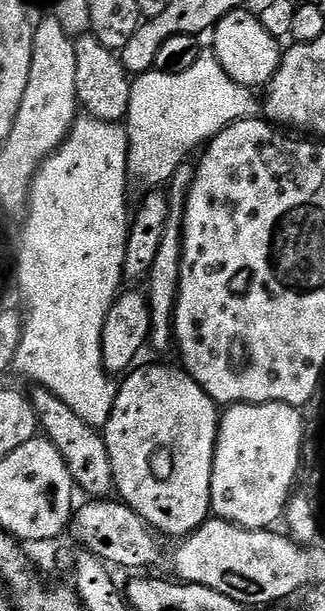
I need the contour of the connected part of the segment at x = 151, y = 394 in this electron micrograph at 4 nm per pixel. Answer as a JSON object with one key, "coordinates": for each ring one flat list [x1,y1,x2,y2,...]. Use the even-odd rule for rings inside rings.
{"coordinates":[[177,365,140,366,131,369,121,379,112,416,108,416,108,424,104,428,108,456,112,460,114,490,117,497,131,506,151,530,167,539,181,540,212,514,212,464,218,439,220,406]]}

